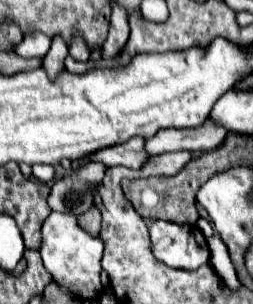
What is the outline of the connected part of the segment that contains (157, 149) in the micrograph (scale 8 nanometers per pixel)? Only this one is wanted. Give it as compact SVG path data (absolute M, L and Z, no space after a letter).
M206 121L196 129L162 129L148 139L148 153L160 155L170 151L214 151L224 143L228 129L214 121Z

